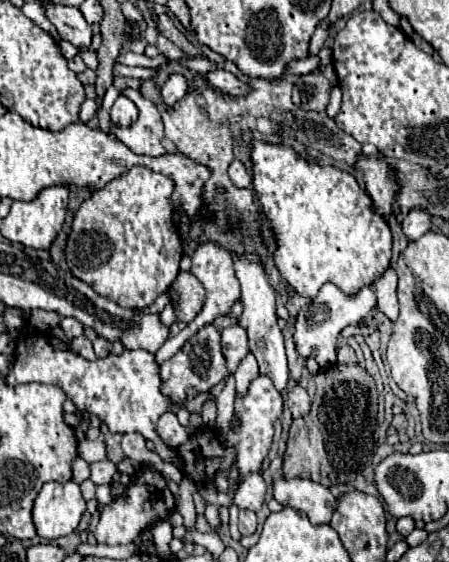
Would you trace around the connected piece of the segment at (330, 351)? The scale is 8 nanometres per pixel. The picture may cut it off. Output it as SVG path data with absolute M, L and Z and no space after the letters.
M326 283L320 289L320 293L312 299L312 303L302 307L302 311L296 317L294 341L296 341L296 349L298 349L300 357L304 357L304 359L312 357L322 367L330 365L334 359L334 343L336 343L336 337L340 335L340 331L348 325L358 325L374 307L376 307L376 293L370 287L362 287L354 295L346 295L334 283Z

